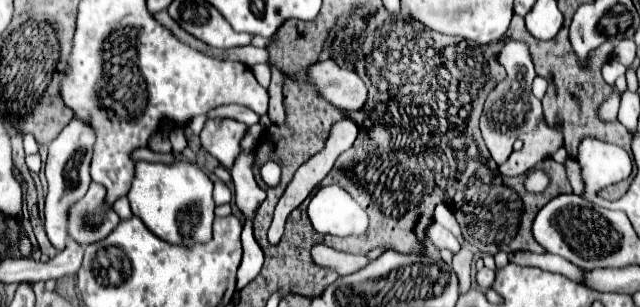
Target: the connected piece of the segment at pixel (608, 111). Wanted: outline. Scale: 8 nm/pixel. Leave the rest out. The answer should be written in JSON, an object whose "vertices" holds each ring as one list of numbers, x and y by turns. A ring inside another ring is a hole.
{"vertices":[[612,86,610,96,604,100,602,108,598,108,598,116,602,118,602,122,614,122,618,116,618,100,620,100,620,92,616,86]]}

